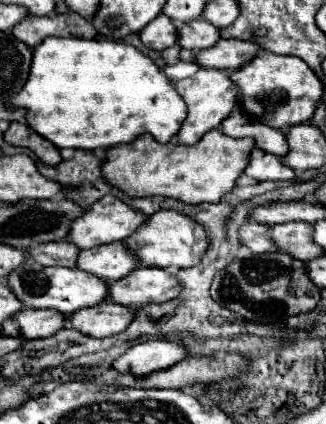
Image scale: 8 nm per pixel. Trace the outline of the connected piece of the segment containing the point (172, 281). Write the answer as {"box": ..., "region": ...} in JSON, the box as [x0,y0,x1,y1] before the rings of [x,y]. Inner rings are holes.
{"box":[106,268,180,308],"region":[[[136,268],[108,286],[106,300],[128,308],[142,308],[152,302],[166,302],[180,292],[178,280],[160,268]]]}

